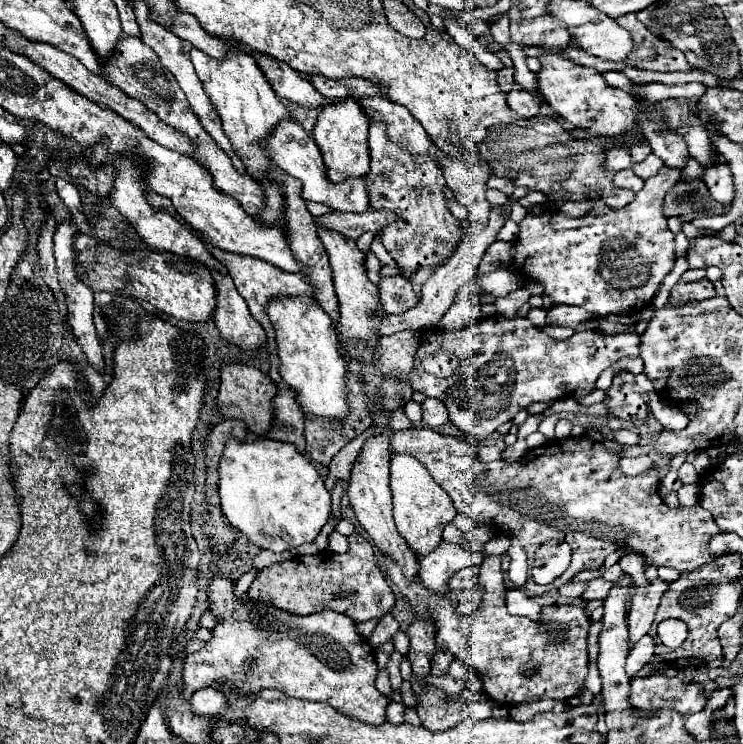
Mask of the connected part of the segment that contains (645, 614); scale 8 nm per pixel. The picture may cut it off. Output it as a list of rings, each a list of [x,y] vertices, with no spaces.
[[[661,578],[649,580],[647,588],[641,590],[633,590],[633,598],[631,598],[631,610],[627,616],[627,624],[629,624],[629,644],[633,646],[641,636],[647,634],[647,630],[653,624],[653,616],[657,612],[659,600],[663,596],[663,592],[669,588],[669,584]]]

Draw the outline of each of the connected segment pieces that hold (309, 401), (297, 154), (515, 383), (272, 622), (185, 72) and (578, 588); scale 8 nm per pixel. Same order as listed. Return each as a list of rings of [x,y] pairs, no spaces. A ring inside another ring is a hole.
[[[287,296],[269,300],[265,308],[277,334],[275,342],[279,356],[279,374],[287,386],[295,388],[303,412],[337,420],[347,418],[347,362],[337,352],[339,336],[333,330],[327,312],[311,296]]]
[[[287,120],[287,122],[279,124],[277,130],[265,140],[265,148],[269,150],[273,162],[281,170],[285,170],[289,176],[303,182],[303,198],[305,200],[321,202],[321,204],[329,206],[331,210],[335,210],[335,212],[357,212],[357,214],[361,214],[361,212],[365,212],[369,208],[365,180],[345,180],[343,184],[331,184],[327,180],[327,176],[323,176],[323,162],[321,162],[323,158],[321,158],[319,146],[293,120]]]
[[[439,328],[423,330],[417,352],[445,350],[459,356],[459,374],[449,378],[435,378],[423,370],[419,362],[407,376],[415,392],[441,400],[449,410],[449,420],[463,432],[473,436],[487,436],[499,424],[513,420],[513,416],[531,402],[565,398],[577,388],[593,386],[599,374],[623,356],[639,356],[639,334],[601,334],[599,330],[581,330],[567,340],[549,338],[541,328],[513,330],[501,336],[475,338],[457,332],[443,332]]]
[[[213,576],[207,596],[217,624],[211,630],[213,638],[183,662],[187,688],[199,690],[211,686],[213,680],[231,680],[247,694],[259,692],[259,688],[277,688],[291,698],[325,702],[365,724],[385,722],[389,698],[375,688],[375,650],[355,632],[353,620],[331,610],[297,616],[271,604],[253,604],[247,598],[237,598],[233,590],[235,584],[227,576]],[[247,660],[253,664],[245,666]]]
[[[139,2],[139,4],[133,4],[133,10],[135,10],[135,16],[137,16],[137,24],[139,24],[139,28],[141,28],[141,40],[151,48],[151,50],[155,50],[155,54],[161,58],[161,62],[163,62],[163,66],[177,78],[177,82],[179,82],[179,86],[181,86],[181,90],[185,92],[185,96],[187,96],[187,100],[189,100],[189,104],[191,104],[191,108],[193,108],[193,112],[197,114],[197,118],[199,118],[199,122],[201,122],[201,126],[209,132],[209,136],[217,142],[217,146],[233,160],[233,166],[239,170],[239,172],[245,172],[245,166],[243,166],[243,162],[239,160],[239,156],[233,152],[233,148],[231,148],[231,142],[229,142],[229,138],[225,136],[225,132],[223,132],[223,128],[221,128],[221,120],[219,120],[219,114],[215,114],[215,108],[213,108],[213,104],[211,104],[211,100],[209,100],[209,96],[203,92],[203,84],[201,84],[201,80],[199,80],[199,76],[197,76],[197,72],[195,72],[195,68],[193,68],[193,64],[191,64],[191,58],[189,58],[189,52],[191,52],[191,44],[187,44],[185,40],[181,40],[179,36],[175,36],[169,28],[163,28],[161,24],[155,24],[153,20],[149,20],[147,18],[147,6],[143,4],[143,2]]]
[[[567,582],[567,584],[563,584],[563,586],[559,588],[559,594],[565,596],[565,598],[577,598],[577,596],[581,596],[581,592],[585,590],[585,586],[587,586],[587,582],[577,582],[577,584]]]

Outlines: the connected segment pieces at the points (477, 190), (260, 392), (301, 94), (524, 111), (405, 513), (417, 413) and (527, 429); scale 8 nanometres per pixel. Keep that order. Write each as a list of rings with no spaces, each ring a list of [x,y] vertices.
[[[463,150],[461,158],[447,156],[447,164],[441,164],[441,170],[455,200],[467,208],[467,220],[471,224],[485,224],[491,210],[491,204],[485,198],[487,180],[491,176],[489,164],[477,154]]]
[[[223,364],[221,366],[221,382],[217,394],[217,408],[223,420],[243,420],[247,430],[255,436],[263,436],[267,428],[271,428],[273,408],[271,400],[275,396],[275,384],[261,370],[245,364]]]
[[[245,50],[245,52],[255,56],[261,72],[265,74],[267,82],[271,84],[273,92],[279,98],[295,102],[295,104],[299,104],[303,108],[319,108],[319,106],[325,106],[325,104],[331,102],[329,98],[325,98],[325,102],[323,102],[323,96],[305,78],[301,78],[299,72],[289,68],[285,62],[275,60],[271,56],[267,56],[267,54],[253,52],[253,50]]]
[[[515,84],[511,88],[511,92],[507,94],[507,102],[513,112],[517,112],[519,116],[525,116],[525,118],[539,114],[539,106],[541,106],[541,98],[537,94],[531,94],[529,90],[525,90],[519,84]]]
[[[399,454],[391,458],[391,496],[393,496],[393,520],[397,532],[405,538],[407,546],[417,554],[425,556],[435,550],[441,542],[441,532],[445,524],[455,518],[455,508],[447,492],[429,476],[427,468],[423,468],[413,456]]]
[[[407,402],[405,406],[403,406],[403,410],[405,410],[405,416],[413,422],[413,424],[417,424],[417,422],[421,422],[421,406],[417,404],[417,402]]]
[[[535,414],[535,416],[529,416],[523,424],[519,424],[519,438],[521,438],[521,442],[525,442],[525,436],[529,436],[531,432],[537,430],[537,426],[541,424],[541,420],[543,420],[543,416]]]

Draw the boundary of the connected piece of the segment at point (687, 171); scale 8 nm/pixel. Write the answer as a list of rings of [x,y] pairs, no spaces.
[[[689,156],[687,164],[683,166],[681,172],[683,172],[683,178],[687,178],[687,180],[695,180],[695,178],[701,178],[701,176],[703,176],[703,168],[701,168],[701,164],[695,162],[695,160],[691,160],[691,156]]]

